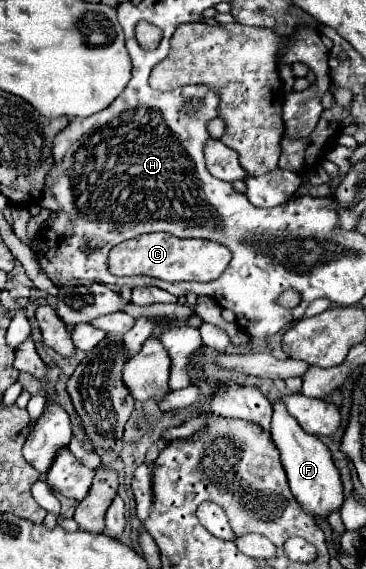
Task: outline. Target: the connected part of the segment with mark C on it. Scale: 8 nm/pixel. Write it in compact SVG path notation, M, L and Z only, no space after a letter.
M144 233L122 241L110 251L110 273L114 275L150 275L156 279L198 279L214 281L222 275L232 259L232 251L208 239L176 239L170 233Z

